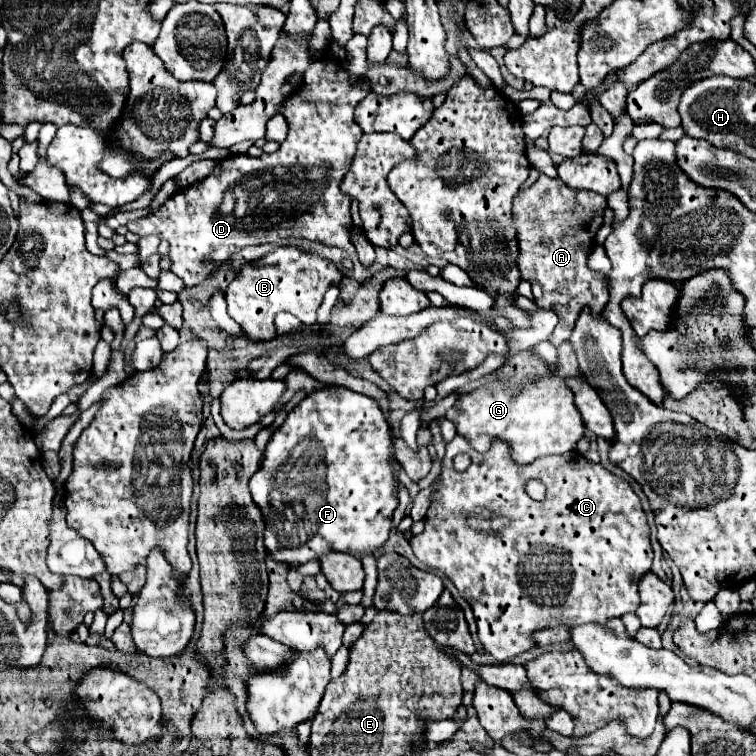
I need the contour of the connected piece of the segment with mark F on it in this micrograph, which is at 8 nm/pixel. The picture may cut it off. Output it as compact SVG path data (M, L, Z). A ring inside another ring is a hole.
M327 385L323 389L313 391L311 395L307 395L297 407L295 411L291 411L285 419L285 423L273 433L271 441L265 447L263 453L263 463L261 469L249 479L249 491L253 497L253 503L261 509L261 515L265 517L265 531L263 531L263 543L267 553L271 555L273 561L277 563L285 563L289 567L299 567L307 561L319 561L323 553L349 553L349 555L373 555L377 553L383 543L389 537L389 529L391 529L391 515L397 509L399 501L395 497L395 479L393 479L393 469L389 465L389 449L391 449L391 437L389 437L389 427L387 421L383 417L383 411L379 409L375 399L369 399L361 393L355 393L347 387L339 387L339 385Z

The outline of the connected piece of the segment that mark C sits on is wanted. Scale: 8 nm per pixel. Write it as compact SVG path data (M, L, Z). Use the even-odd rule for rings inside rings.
M459 435L451 443L447 443L447 451L443 455L443 469L441 469L441 487L437 489L437 493L431 495L431 505L429 505L427 517L425 517L425 531L411 539L411 549L423 565L439 569L445 577L449 577L453 581L453 585L459 589L459 595L473 609L473 615L477 621L477 635L479 635L479 641L483 643L483 649L489 655L493 655L499 663L505 663L507 659L535 647L535 639L533 639L535 631L555 627L561 623L565 623L569 627L583 625L583 623L605 623L607 619L621 617L629 611L637 611L639 581L651 569L651 561L653 561L653 549L649 543L649 525L647 525L647 517L645 517L639 497L635 495L635 491L629 487L629 483L625 479L609 473L601 463L589 463L587 459L583 459L577 453L563 453L563 455L548 455L536 459L531 465L517 465L509 455L507 443L497 439L497 441L493 441L489 451L477 453L469 445L469 441ZM457 453L471 455L471 465L463 473L453 469L453 457ZM529 479L539 479L547 485L547 495L543 501L533 501L531 497L527 497L525 483Z

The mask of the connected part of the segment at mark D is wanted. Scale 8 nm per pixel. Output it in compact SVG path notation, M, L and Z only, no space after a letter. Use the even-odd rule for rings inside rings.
M333 59L313 61L303 75L303 83L285 99L285 109L281 115L287 119L287 139L281 143L279 151L263 153L261 157L249 155L229 155L217 161L211 175L203 181L177 191L151 215L129 223L129 231L137 235L157 235L169 243L167 259L171 261L171 271L185 281L187 287L195 287L209 279L223 263L229 263L243 247L273 243L285 237L321 241L325 245L335 245L345 249L357 263L355 247L351 241L351 199L341 193L339 185L343 175L355 157L357 141L363 131L353 121L355 105L369 93L369 81L351 85L347 71Z

